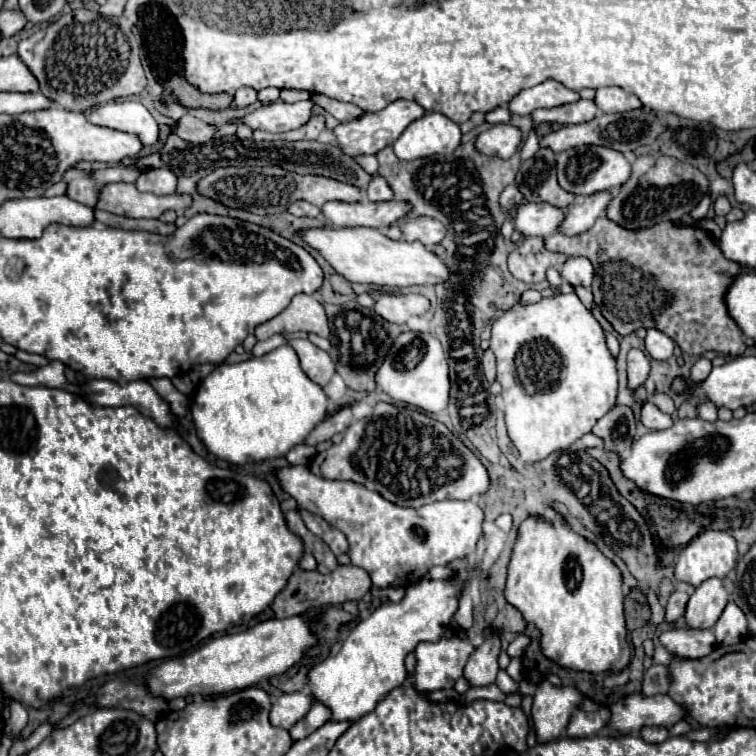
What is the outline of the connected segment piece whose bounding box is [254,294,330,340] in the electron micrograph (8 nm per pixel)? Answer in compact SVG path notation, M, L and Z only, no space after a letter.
M296 294L286 310L282 310L272 320L260 324L254 334L258 340L264 340L272 334L284 332L314 332L322 338L328 338L330 326L324 306L310 294Z

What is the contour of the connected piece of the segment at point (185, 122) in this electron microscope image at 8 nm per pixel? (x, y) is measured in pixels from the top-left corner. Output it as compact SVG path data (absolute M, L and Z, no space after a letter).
M184 114L176 126L176 134L190 142L208 142L210 136L214 136L214 132L216 132L214 126L208 126L206 122L202 122L190 114Z

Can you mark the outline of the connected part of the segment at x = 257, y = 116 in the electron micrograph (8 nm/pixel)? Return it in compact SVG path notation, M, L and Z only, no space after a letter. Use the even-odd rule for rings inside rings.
M312 100L306 102L272 102L262 104L254 112L246 114L244 118L236 120L238 124L246 124L252 130L266 130L266 132L288 132L296 126L302 126L312 116Z

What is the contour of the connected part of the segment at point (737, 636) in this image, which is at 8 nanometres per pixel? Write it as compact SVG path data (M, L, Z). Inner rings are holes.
M728 602L722 616L712 626L712 632L718 644L734 646L736 642L742 642L748 636L748 622L746 622L744 612L734 602Z

